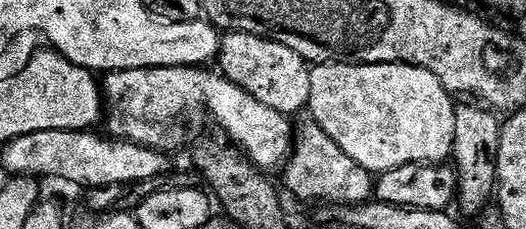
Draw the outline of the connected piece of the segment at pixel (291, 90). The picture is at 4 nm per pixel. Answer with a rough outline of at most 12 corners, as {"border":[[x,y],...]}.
{"border":[[250,33],[220,40],[219,74],[278,113],[308,106],[312,67]]}

